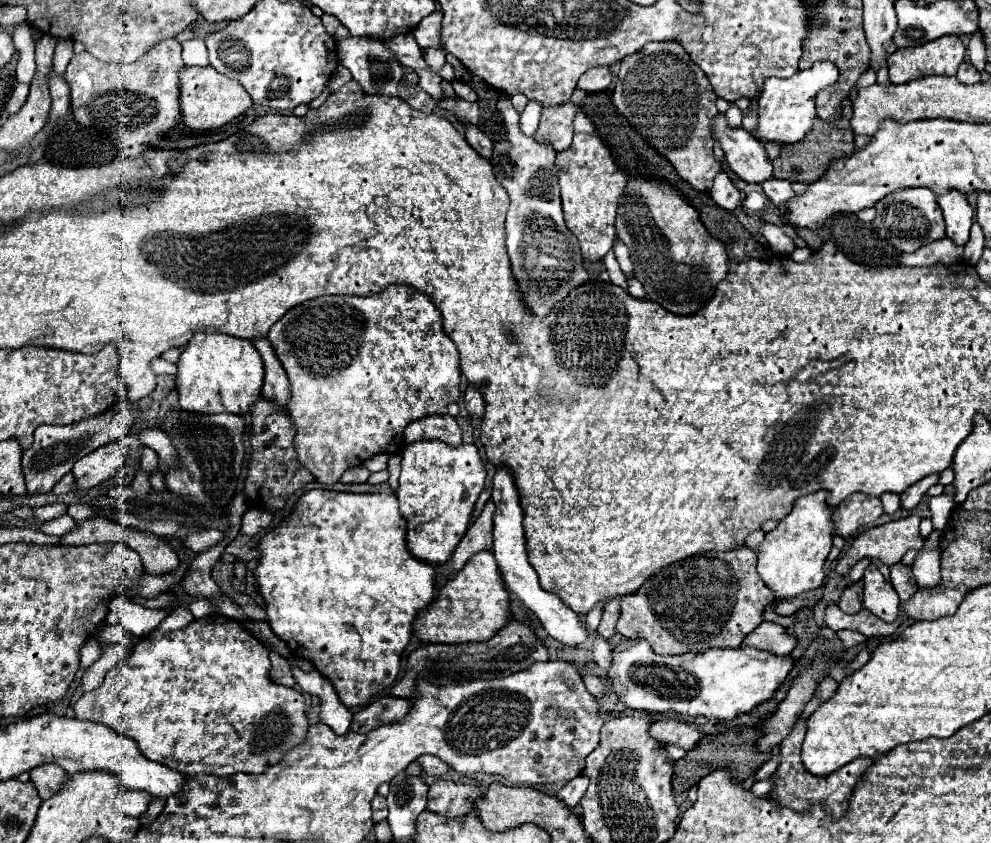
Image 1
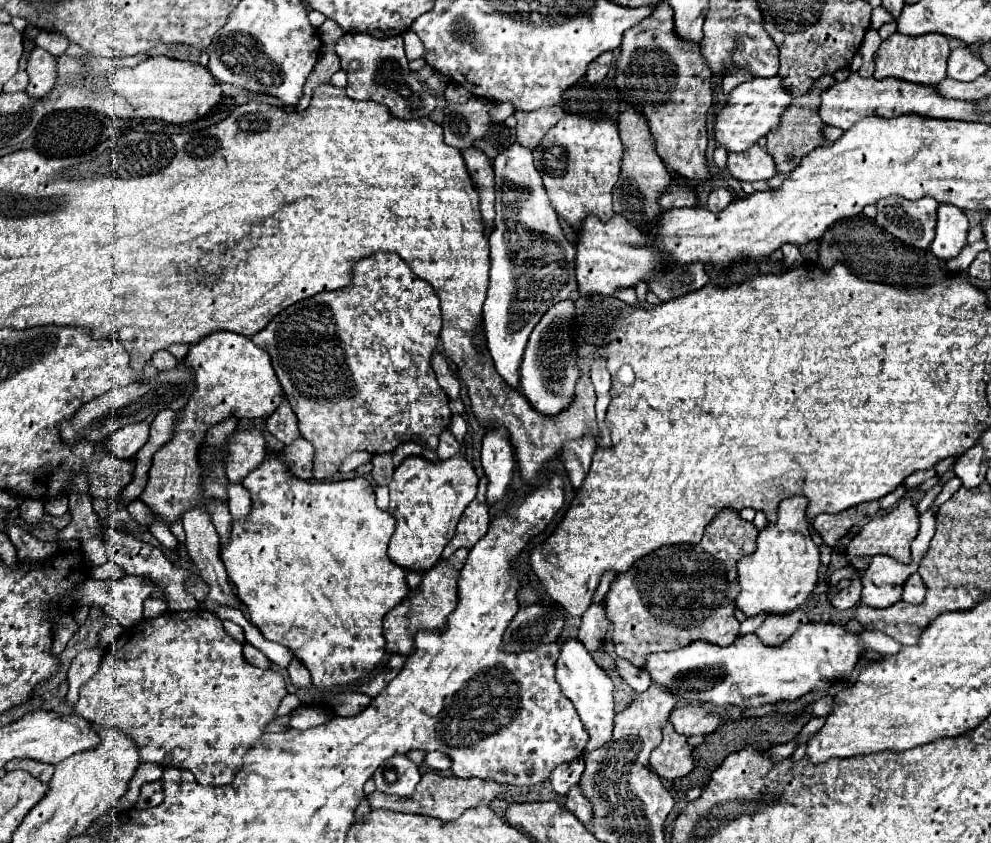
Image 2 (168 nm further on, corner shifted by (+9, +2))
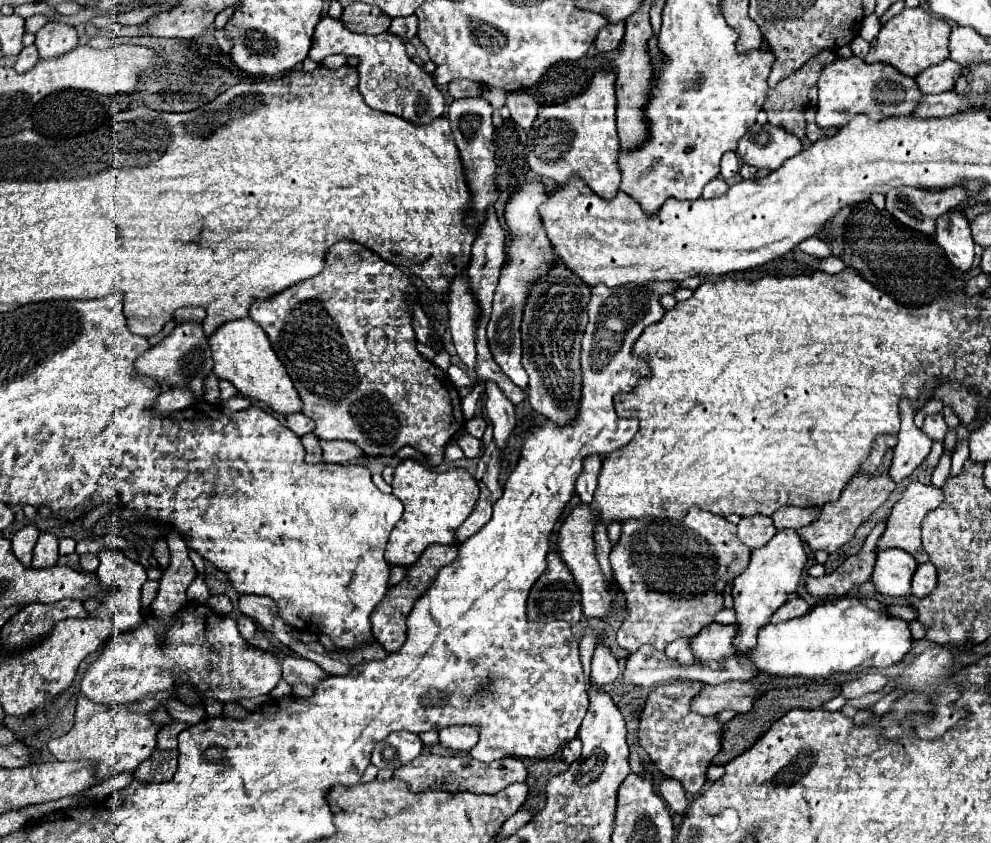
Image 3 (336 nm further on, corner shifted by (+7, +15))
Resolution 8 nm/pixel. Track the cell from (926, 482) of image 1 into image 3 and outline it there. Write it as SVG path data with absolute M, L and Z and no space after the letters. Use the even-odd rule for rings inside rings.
M941 413L935 415L927 415L923 421L923 431L933 439L933 441L943 441L945 433L947 433L947 423L943 421Z

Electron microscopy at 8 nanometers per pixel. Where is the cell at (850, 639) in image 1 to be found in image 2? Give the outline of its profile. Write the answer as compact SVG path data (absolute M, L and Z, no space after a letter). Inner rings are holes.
M861 630L859 632L859 640L863 642L865 648L875 650L875 652L881 652L881 654L895 654L895 650L901 648L899 642L895 642L891 636L883 634L883 632L867 632L867 630Z

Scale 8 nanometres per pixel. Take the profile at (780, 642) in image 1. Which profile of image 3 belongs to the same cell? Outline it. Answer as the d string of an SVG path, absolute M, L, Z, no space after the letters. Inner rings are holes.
M791 597L791 601L787 601L787 605L779 607L773 613L771 623L783 623L783 621L795 619L795 617L801 617L803 613L807 613L807 611L809 611L809 603L803 597Z

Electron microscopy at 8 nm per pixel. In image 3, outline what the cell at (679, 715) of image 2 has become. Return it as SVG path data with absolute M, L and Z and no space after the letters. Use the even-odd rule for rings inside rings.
M729 681L719 685L705 685L703 695L695 697L693 709L699 715L717 715L723 709L747 713L759 699L759 691L751 681Z

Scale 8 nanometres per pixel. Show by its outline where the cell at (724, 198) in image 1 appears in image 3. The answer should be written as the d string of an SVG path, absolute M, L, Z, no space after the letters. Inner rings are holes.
M715 177L713 181L709 181L709 185L703 189L703 199L713 199L713 197L719 197L719 195L723 195L725 191L729 189L729 185L727 185L727 181L723 179L723 177Z

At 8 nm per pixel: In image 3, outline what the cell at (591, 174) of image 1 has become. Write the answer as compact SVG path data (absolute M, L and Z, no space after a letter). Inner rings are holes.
M597 71L581 95L559 105L541 107L527 131L527 159L533 173L551 177L555 183L581 177L603 199L613 199L619 191L617 153L615 71Z

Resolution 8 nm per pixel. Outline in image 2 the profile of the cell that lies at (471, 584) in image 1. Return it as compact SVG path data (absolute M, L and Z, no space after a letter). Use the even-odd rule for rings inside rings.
M459 548L451 558L447 560L439 560L431 570L427 570L423 574L421 586L417 590L411 590L409 596L405 598L405 602L401 602L401 606L393 608L383 622L383 630L385 630L385 638L387 638L387 650L395 652L395 654L403 654L409 656L413 654L415 646L413 640L419 630L441 630L447 624L449 614L457 608L457 580L459 580L459 572L467 560L469 550L467 548Z

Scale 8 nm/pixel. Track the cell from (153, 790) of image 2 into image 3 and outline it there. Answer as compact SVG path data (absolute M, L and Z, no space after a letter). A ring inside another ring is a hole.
M155 749L155 753L151 753L151 757L147 757L147 761L143 761L137 769L135 769L135 779L137 781L169 781L169 777L175 773L177 769L177 749L173 751L159 751Z

